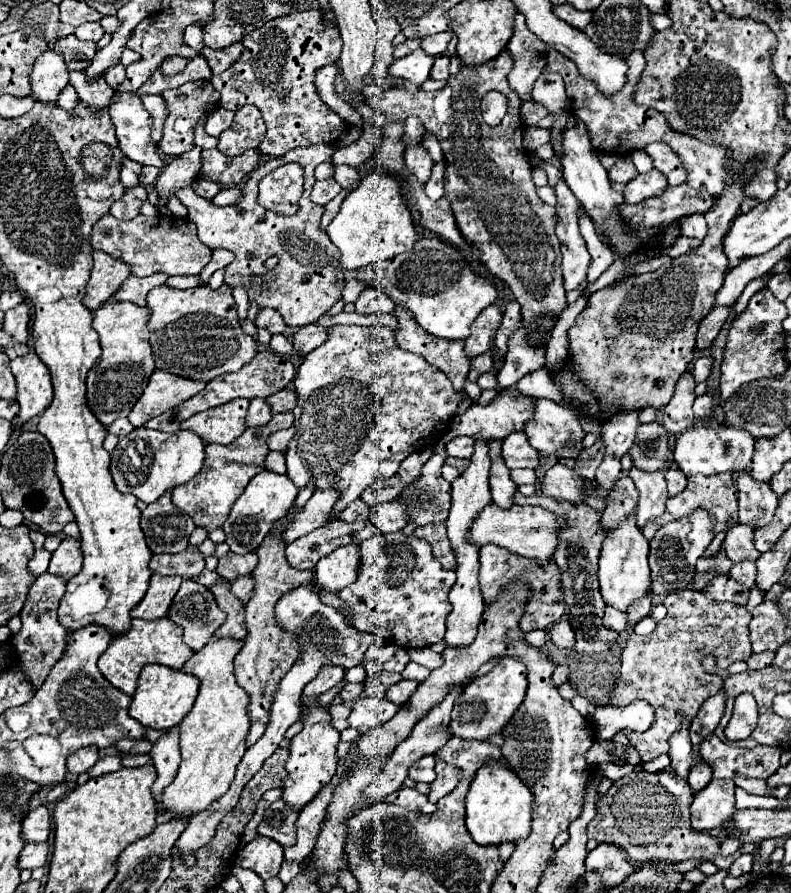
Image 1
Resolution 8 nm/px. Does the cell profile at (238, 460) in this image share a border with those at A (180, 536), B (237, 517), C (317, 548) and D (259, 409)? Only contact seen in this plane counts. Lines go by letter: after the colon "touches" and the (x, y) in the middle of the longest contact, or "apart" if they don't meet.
A: touches (182, 509)
B: touches (239, 496)
C: apart
D: touches (263, 424)

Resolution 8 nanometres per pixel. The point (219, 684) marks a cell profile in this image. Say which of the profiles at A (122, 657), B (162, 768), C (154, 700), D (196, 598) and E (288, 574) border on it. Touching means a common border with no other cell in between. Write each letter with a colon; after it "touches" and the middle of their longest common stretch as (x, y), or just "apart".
A: touches (187, 660)
B: touches (175, 772)
C: touches (195, 696)
D: touches (204, 645)
E: touches (245, 691)

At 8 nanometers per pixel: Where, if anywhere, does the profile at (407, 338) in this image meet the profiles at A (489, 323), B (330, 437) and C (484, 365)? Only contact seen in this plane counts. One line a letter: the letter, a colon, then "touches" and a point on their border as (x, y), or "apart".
A: touches (464, 350)
B: touches (427, 361)
C: touches (469, 368)

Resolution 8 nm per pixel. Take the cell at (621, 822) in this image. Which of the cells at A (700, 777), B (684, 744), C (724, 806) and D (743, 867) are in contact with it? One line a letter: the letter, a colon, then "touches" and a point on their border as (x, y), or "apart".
A: touches (690, 786)
B: touches (677, 774)
C: touches (689, 818)
D: touches (737, 858)

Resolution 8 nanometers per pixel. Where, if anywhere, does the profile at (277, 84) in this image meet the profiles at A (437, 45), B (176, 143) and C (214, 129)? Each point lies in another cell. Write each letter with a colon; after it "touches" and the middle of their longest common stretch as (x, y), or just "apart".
A: apart
B: touches (216, 90)
C: touches (226, 108)

